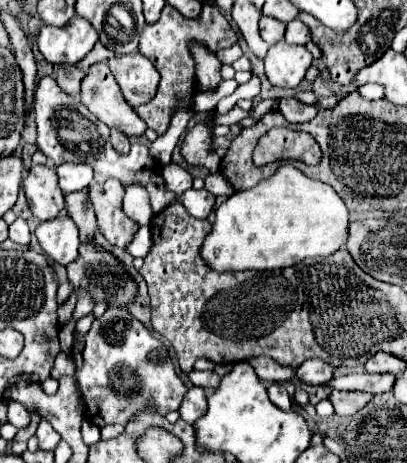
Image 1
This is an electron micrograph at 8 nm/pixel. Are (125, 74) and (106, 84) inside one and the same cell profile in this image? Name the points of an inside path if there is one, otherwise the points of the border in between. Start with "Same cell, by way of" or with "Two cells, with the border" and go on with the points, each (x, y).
Two cells, with the border (107, 62), (126, 101), (135, 108)

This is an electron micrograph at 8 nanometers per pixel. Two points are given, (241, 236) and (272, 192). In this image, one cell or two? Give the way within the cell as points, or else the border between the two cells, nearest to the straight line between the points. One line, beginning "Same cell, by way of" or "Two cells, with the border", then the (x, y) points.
Same cell, by way of (252, 213)

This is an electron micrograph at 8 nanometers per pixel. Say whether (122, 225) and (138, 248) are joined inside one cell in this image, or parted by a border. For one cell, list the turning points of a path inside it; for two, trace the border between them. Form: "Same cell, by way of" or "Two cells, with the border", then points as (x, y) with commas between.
Two cells, with the border (125, 248), (126, 245), (128, 245), (128, 243), (132, 241), (132, 237), (134, 237), (136, 231), (138, 231), (139, 226)

